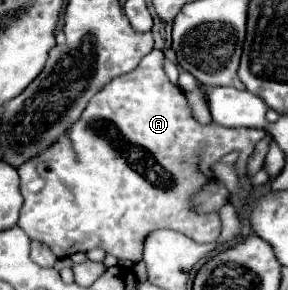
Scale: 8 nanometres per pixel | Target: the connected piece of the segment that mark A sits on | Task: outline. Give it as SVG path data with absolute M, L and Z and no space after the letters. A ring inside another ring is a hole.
M154 49L150 51L142 61L140 65L132 71L132 73L126 73L126 75L120 75L116 79L112 79L100 93L96 93L90 101L90 105L84 109L82 117L79 121L68 130L64 136L59 137L58 141L51 145L46 151L43 151L38 157L33 157L22 165L22 169L18 169L18 175L20 175L20 193L24 195L24 205L20 209L20 219L18 219L18 225L26 231L26 235L34 241L42 241L58 259L64 259L64 257L70 257L70 251L76 247L76 251L92 251L92 249L104 249L108 255L114 255L116 259L128 259L128 261L134 261L138 263L142 259L142 251L144 251L144 241L146 237L156 231L156 229L174 229L174 231L180 231L184 235L188 235L190 239L198 241L198 243L212 243L220 237L220 229L222 229L222 221L220 221L220 215L216 211L212 213L198 213L194 209L194 195L198 191L204 189L204 185L208 185L212 179L214 179L214 171L212 167L230 151L238 149L240 151L240 157L238 161L234 163L234 169L236 169L236 175L238 177L246 177L248 171L246 171L246 165L248 165L248 157L252 155L254 151L254 145L266 135L264 129L228 129L228 127L222 127L222 125L216 125L214 121L210 125L202 125L198 123L194 117L192 117L192 109L186 101L186 95L180 87L176 87L164 73L162 69L162 59L164 59L164 53ZM134 149L142 149L144 157L140 157L138 161L130 163L130 153Z

